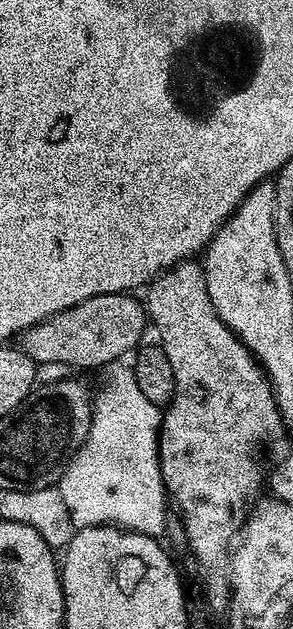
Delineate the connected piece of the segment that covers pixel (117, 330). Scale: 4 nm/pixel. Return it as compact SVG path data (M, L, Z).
M120 292L87 298L86 301L62 313L54 313L38 325L23 331L18 336L18 346L26 353L26 357L30 357L38 365L57 363L70 369L90 369L113 364L119 360L118 357L137 348L145 327L148 327L147 308L136 297Z

